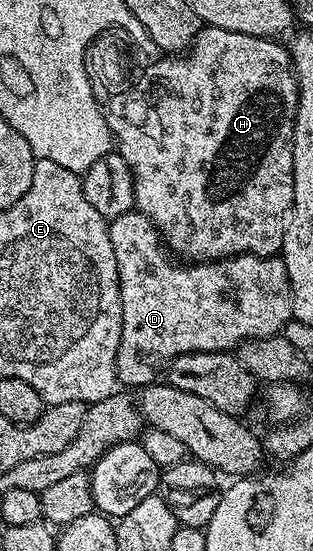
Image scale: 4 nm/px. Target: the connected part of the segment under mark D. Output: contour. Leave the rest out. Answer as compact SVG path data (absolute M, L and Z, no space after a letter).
M130 211L126 214L118 214L108 221L108 237L110 246L114 246L114 258L118 262L118 278L120 279L120 301L122 302L122 334L118 342L118 354L116 355L116 379L121 385L136 384L143 386L153 383L156 376L167 369L168 364L182 354L191 352L227 352L235 349L243 340L253 340L263 336L279 336L287 326L292 315L292 291L290 290L290 278L286 274L286 266L279 255L275 256L233 256L222 260L206 260L203 262L175 262L166 251L166 245L160 238L160 232L154 226L154 222L146 214L138 211Z

